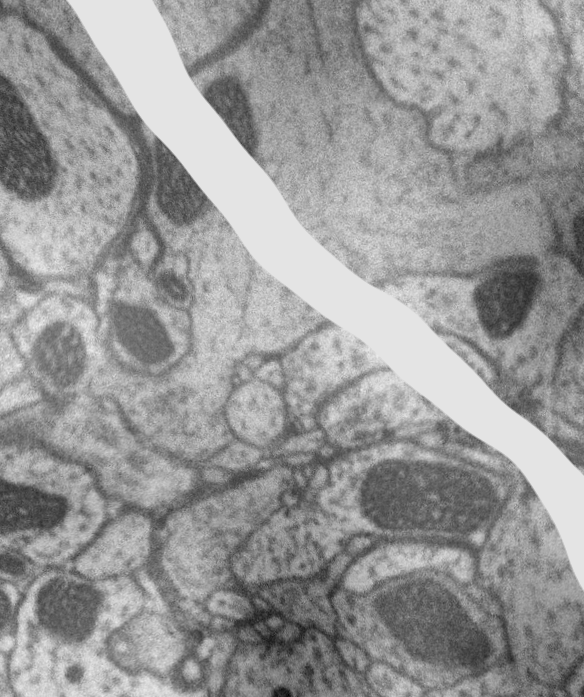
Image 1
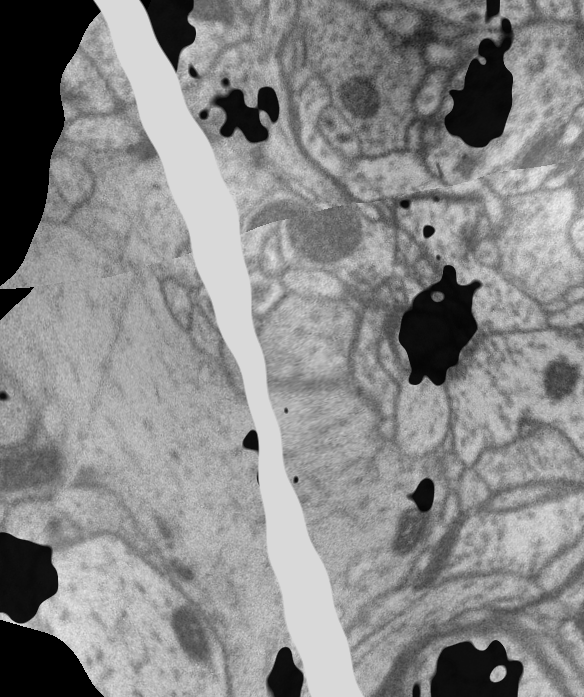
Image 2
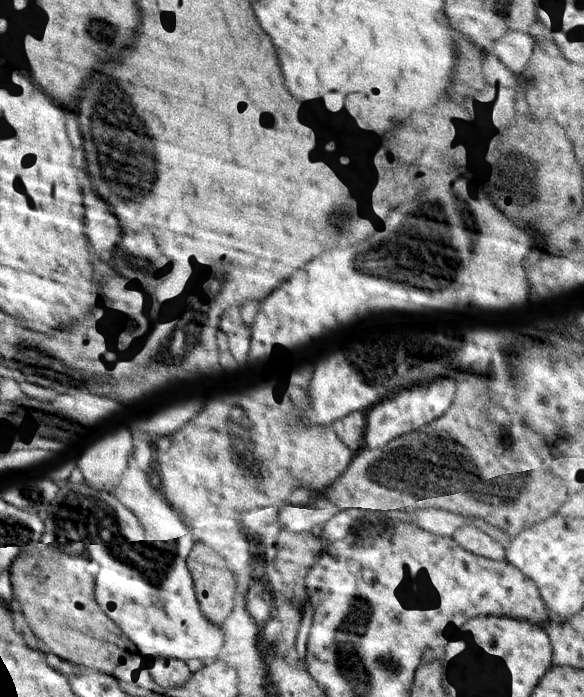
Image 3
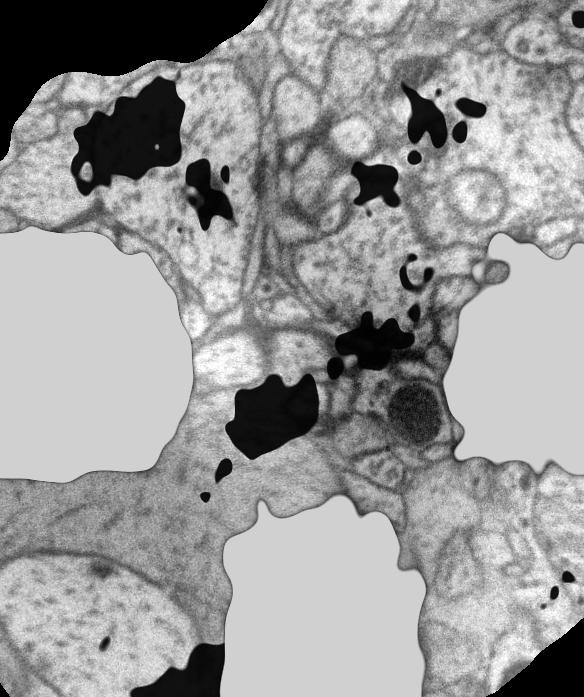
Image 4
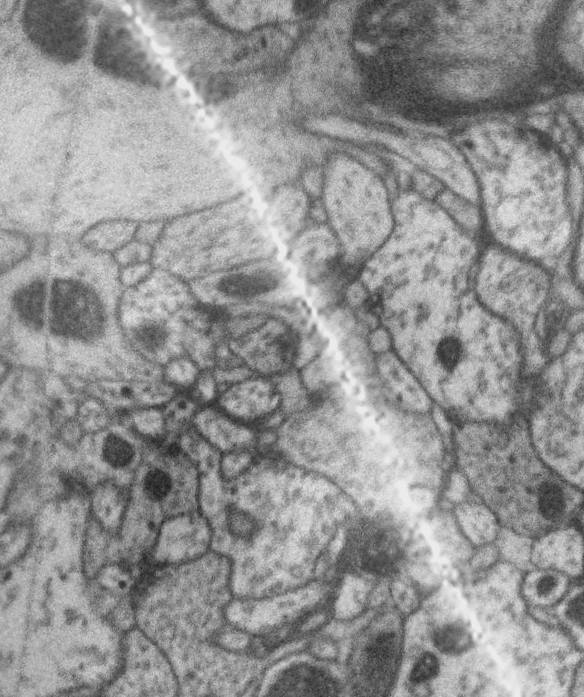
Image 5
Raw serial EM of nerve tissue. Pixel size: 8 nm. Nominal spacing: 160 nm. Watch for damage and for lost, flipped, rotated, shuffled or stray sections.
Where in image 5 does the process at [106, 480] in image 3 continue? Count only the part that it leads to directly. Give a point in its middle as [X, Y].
[479, 523]

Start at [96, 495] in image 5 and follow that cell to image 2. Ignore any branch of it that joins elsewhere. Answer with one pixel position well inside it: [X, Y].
[399, 175]

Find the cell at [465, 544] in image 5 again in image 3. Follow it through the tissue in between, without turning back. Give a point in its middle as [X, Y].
[212, 578]

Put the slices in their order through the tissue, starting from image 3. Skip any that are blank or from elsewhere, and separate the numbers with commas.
3, 1, 4, 2, 5

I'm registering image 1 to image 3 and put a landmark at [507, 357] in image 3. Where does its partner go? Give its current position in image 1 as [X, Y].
[527, 518]

